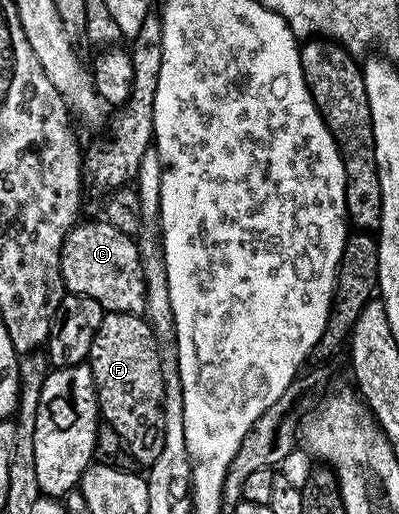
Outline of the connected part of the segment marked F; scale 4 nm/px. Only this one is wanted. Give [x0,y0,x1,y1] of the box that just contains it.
[88,312,164,467]

